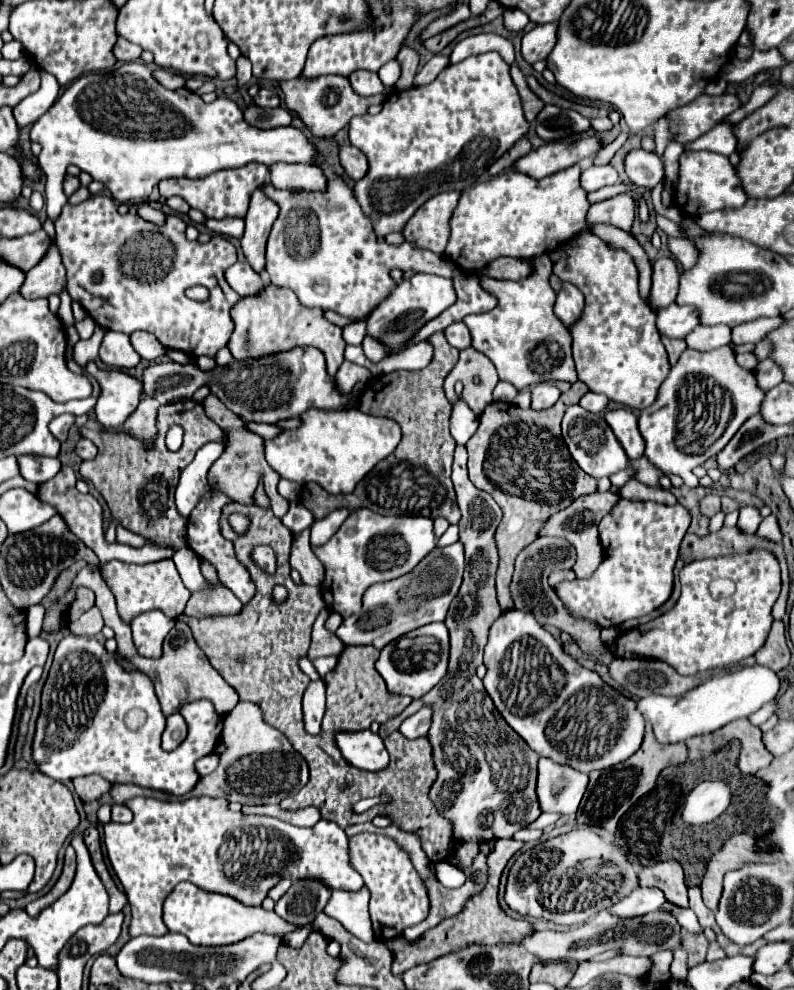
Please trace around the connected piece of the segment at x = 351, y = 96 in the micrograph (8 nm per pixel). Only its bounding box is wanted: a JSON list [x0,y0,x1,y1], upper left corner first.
[281,76,385,138]

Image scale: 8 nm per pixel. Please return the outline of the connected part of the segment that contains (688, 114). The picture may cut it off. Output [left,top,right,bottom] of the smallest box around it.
[665,94,741,144]

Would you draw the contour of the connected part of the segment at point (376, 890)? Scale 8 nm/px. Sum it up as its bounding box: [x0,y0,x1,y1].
[349,834,429,940]

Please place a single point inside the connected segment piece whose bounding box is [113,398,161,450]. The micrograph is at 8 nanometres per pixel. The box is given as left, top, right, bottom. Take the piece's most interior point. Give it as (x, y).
(142, 424)

